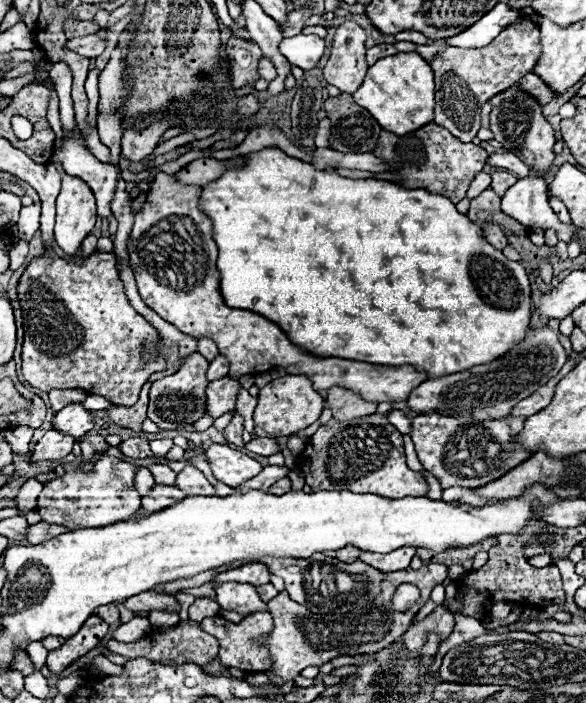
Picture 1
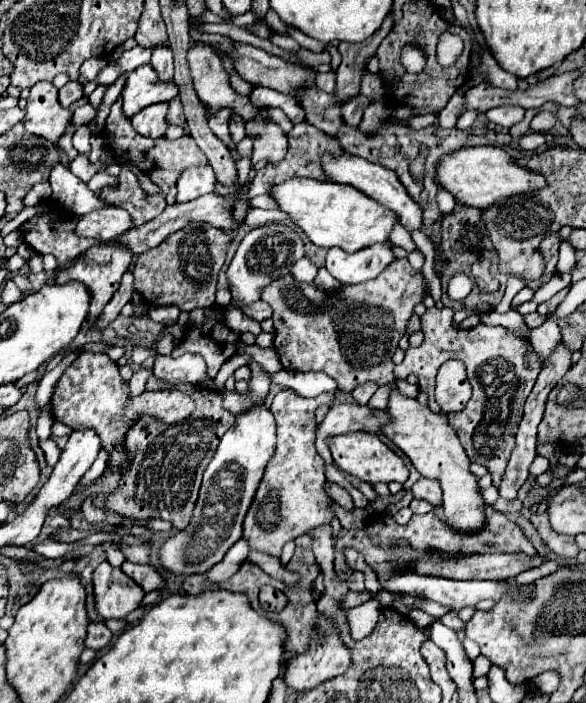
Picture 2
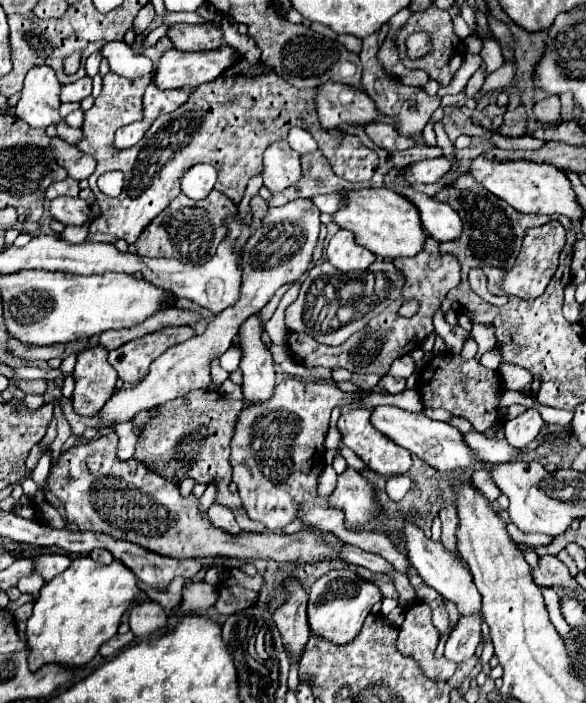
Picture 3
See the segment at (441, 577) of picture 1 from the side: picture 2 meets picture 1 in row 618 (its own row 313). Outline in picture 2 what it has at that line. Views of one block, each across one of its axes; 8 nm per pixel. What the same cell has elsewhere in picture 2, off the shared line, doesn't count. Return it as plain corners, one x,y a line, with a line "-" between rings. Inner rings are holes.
396,260
394,266
388,266
378,278
356,286
342,286
332,292
324,290
316,282
298,282
292,274
286,274
264,286
260,300
268,302
274,310
274,348
282,366
296,372
326,372
338,382
340,392
352,392
358,384
364,382
374,382
378,386
394,384
392,354
398,348
398,340
406,334
406,322
410,320
414,306
422,302
424,292
424,276
414,272
408,260

